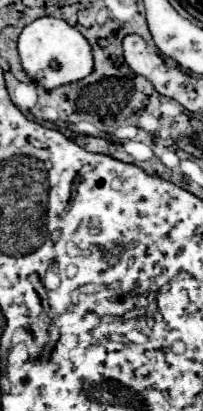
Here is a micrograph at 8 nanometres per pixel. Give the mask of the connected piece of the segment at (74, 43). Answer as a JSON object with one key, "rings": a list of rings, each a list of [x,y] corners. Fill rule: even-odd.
{"rings":[[[46,16],[28,24],[18,38],[18,52],[26,74],[34,78],[38,84],[42,84],[46,90],[52,90],[62,84],[78,82],[94,70],[92,46],[74,26],[70,26],[60,18]],[[52,62],[56,62],[58,68],[52,68]]]}

